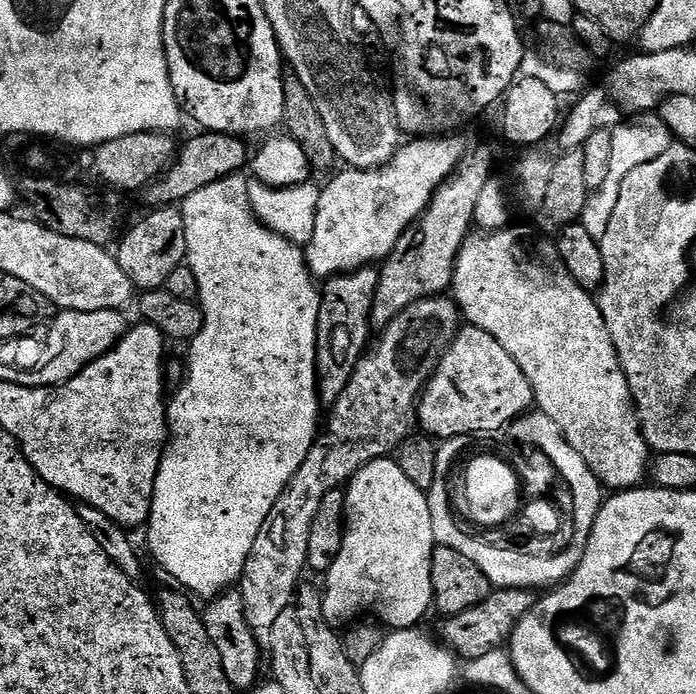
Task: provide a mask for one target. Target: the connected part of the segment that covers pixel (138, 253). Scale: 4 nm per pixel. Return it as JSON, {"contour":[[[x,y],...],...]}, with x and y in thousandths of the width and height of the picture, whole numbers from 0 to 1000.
{"contour":[[[257,298],[227,300],[211,307],[208,317],[201,317],[171,347],[170,373],[175,389],[190,402],[191,411],[201,418],[234,416],[239,401],[266,379],[267,326],[264,308]]]}

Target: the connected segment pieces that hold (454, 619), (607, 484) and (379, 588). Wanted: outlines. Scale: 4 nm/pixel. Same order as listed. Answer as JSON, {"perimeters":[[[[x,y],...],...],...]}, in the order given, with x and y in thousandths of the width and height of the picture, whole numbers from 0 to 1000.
{"perimeters":[[[[716,847],[703,853],[697,865],[687,867],[687,873],[667,879],[657,888],[642,889],[642,932],[648,934],[662,952],[705,947],[734,924],[736,909],[744,902],[744,896],[750,896],[750,890],[756,890],[756,885],[761,885],[772,863],[772,854],[757,847]]],[[[731,326],[711,334],[680,333],[674,339],[672,347],[664,354],[647,416],[655,441],[661,445],[662,457],[677,471],[698,476],[698,481],[704,481],[704,487],[716,487],[716,499],[721,499],[721,504],[727,504],[727,510],[733,510],[733,516],[739,516],[739,522],[744,522],[744,527],[750,527],[750,539],[756,539],[756,550],[761,550],[764,558],[769,586],[782,594],[784,602],[793,604],[802,612],[802,620],[807,620],[813,637],[819,637],[819,643],[825,643],[825,648],[830,648],[830,654],[836,654],[842,671],[848,671],[848,677],[853,677],[853,683],[862,690],[862,696],[868,699],[869,705],[901,706],[921,702],[934,686],[934,647],[920,618],[920,605],[914,599],[914,581],[908,578],[908,563],[902,555],[902,546],[891,526],[882,493],[876,487],[876,476],[871,476],[871,464],[865,458],[865,447],[858,428],[846,416],[830,412],[830,406],[825,406],[819,389],[813,389],[803,363],[799,362],[797,350],[774,352],[773,347],[764,346],[761,336],[751,334],[750,330],[741,327]]],[[[568,661],[534,663],[530,669],[522,669],[497,699],[493,764],[490,797],[468,826],[471,837],[463,841],[468,893],[474,902],[493,906],[527,889],[523,886],[530,882],[542,888],[534,890],[547,901],[559,899],[556,903],[563,908],[599,903],[615,876],[618,882],[622,875],[618,816],[621,793],[628,788],[628,781],[612,710],[601,706],[601,700],[595,700],[595,695],[578,683]]]]}

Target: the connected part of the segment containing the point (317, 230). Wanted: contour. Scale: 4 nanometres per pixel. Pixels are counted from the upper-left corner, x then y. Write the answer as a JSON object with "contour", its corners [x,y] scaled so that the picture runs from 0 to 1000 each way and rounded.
{"contour":[[[622,193],[588,200],[576,206],[563,232],[550,242],[500,242],[494,248],[484,246],[476,255],[478,259],[460,271],[451,314],[451,343],[445,343],[437,357],[437,378],[455,405],[470,406],[480,398],[504,395],[516,386],[540,383],[556,375],[572,343],[578,343],[582,331],[598,321],[615,301],[626,275],[638,267],[638,261],[649,252],[649,246],[668,225],[667,202],[655,195],[661,193]]]}

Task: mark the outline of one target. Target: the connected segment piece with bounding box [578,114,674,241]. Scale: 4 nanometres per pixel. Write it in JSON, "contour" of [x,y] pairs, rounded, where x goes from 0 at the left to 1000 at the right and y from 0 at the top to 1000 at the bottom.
{"contour":[[[921,164],[895,173],[886,184],[879,186],[882,210],[876,232],[876,251],[871,255],[871,264],[856,277],[846,281],[842,297],[836,303],[832,321],[842,326],[848,343],[862,347],[871,343],[871,330],[876,327],[876,313],[888,298],[888,280],[894,280],[894,262],[917,239],[928,239],[928,233],[940,233],[940,228],[951,228],[957,216],[963,216],[968,206],[966,189],[957,182],[957,176],[945,164]]]}

